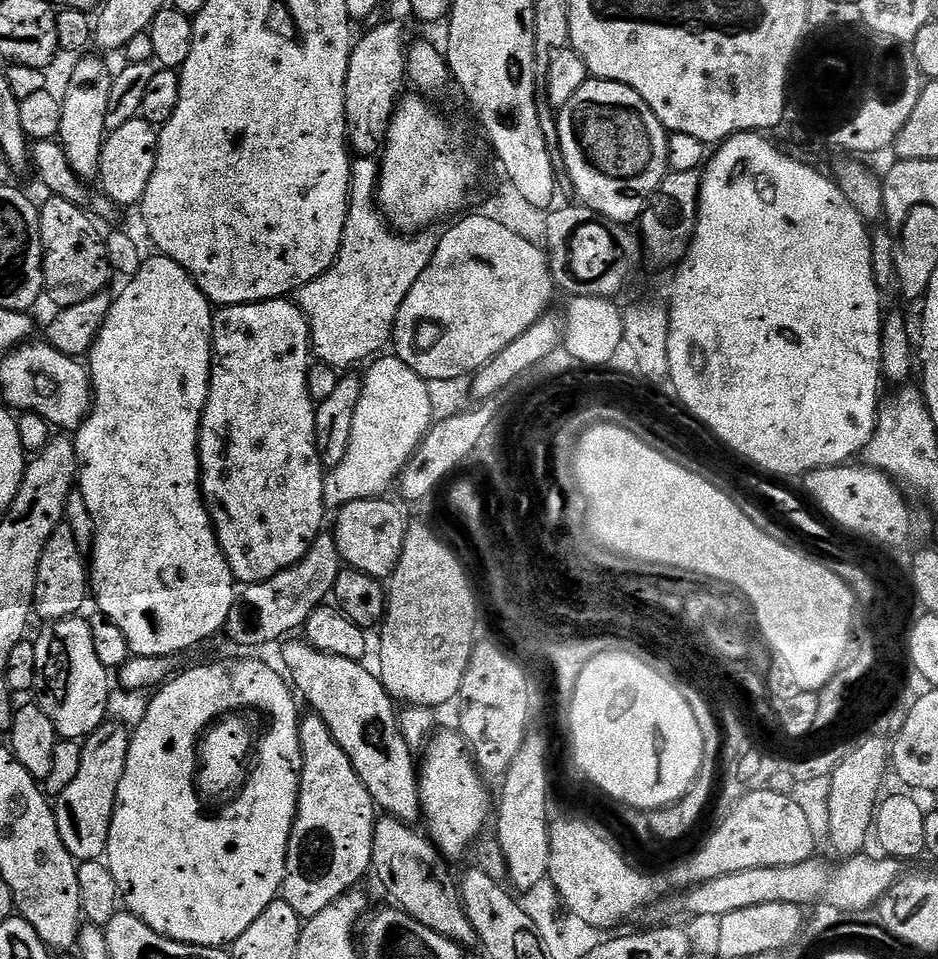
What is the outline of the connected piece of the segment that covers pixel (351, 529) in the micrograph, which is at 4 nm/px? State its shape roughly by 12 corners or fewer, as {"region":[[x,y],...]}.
{"region":[[388,498],[341,504],[336,545],[351,571],[387,581],[409,521]]}

